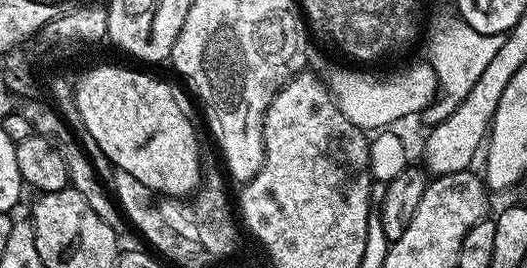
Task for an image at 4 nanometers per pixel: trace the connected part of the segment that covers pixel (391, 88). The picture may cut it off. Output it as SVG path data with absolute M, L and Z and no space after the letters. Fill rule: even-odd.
M421 60L406 70L394 74L372 74L369 68L354 68L352 65L337 66L327 77L327 85L337 106L351 120L351 124L366 132L380 132L392 127L392 122L420 115L432 106L439 94L439 79L428 61ZM357 69L357 70L352 70Z

